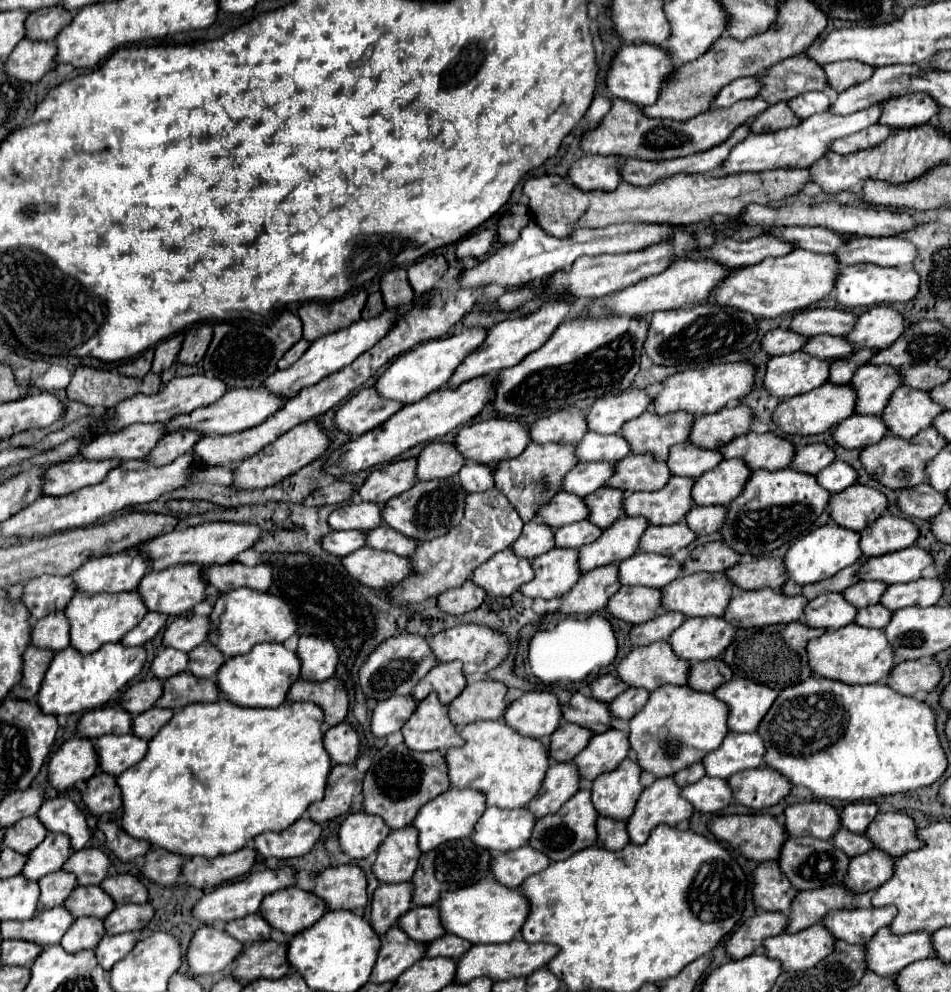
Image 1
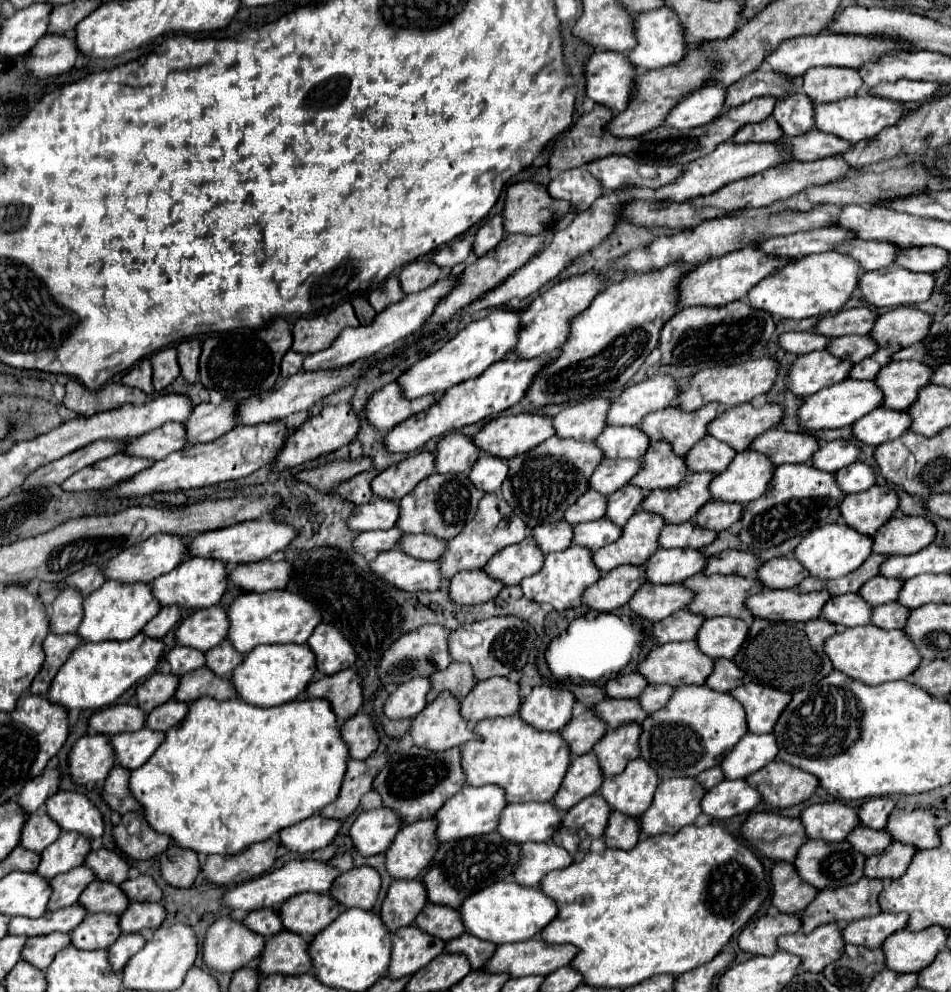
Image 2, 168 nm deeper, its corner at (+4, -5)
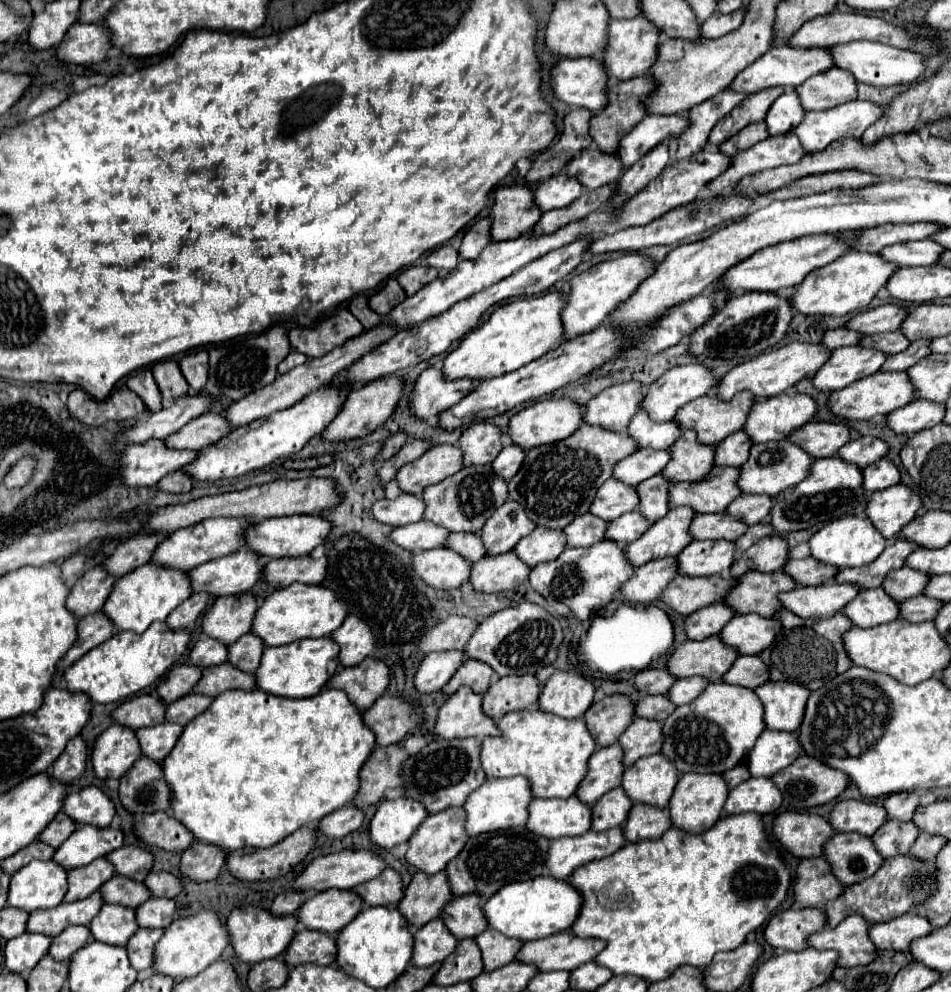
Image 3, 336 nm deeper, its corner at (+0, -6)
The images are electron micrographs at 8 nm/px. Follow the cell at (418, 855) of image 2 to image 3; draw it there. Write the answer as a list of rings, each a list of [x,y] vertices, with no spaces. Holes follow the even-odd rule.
[[[450,808],[450,810],[442,810],[442,814],[430,814],[422,826],[418,826],[418,830],[412,834],[410,838],[410,848],[406,852],[406,860],[416,866],[418,870],[426,872],[426,874],[436,874],[442,872],[446,868],[446,864],[456,858],[464,844],[468,842],[468,834],[466,834],[466,810],[464,808]]]

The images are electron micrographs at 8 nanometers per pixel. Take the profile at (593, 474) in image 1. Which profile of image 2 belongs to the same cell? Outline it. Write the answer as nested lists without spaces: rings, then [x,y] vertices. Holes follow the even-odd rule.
[[[602,459],[600,465],[594,469],[594,473],[590,475],[588,487],[602,493],[602,495],[610,495],[616,489],[624,487],[630,477],[634,477],[634,473],[638,473],[642,461],[618,461],[618,459]]]

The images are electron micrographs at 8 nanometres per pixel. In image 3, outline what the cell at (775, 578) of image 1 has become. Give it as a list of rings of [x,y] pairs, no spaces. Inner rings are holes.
[[[808,556],[802,560],[788,560],[786,564],[786,574],[790,574],[800,586],[820,586],[828,580],[834,578],[834,574],[838,572],[836,566],[818,562],[816,558]]]

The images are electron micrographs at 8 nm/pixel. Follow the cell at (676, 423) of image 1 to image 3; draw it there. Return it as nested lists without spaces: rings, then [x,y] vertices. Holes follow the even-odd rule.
[[[738,392],[732,400],[702,396],[686,404],[674,420],[680,422],[682,428],[694,428],[700,442],[718,444],[726,436],[744,428],[754,402],[750,392]]]

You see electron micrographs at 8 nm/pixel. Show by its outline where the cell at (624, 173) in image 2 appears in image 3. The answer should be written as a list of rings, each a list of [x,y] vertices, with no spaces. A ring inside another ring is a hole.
[[[590,144],[566,164],[566,174],[574,176],[586,190],[596,190],[598,186],[618,182],[622,162],[618,162],[616,154],[602,154]]]

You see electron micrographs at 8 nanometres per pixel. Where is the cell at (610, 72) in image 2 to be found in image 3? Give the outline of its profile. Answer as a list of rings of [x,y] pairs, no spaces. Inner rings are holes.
[[[562,58],[550,70],[554,98],[590,112],[598,112],[606,104],[606,84],[608,78],[602,74],[602,62],[594,58]]]

